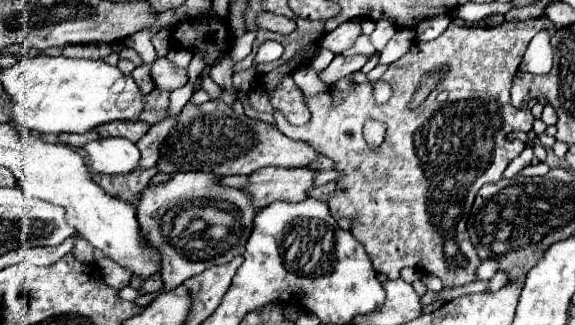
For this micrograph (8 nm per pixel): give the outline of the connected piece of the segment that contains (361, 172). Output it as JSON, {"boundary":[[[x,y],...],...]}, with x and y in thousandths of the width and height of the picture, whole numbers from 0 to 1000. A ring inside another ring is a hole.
{"boundary":[[[950,49],[922,55],[922,62],[911,62],[911,68],[873,68],[873,74],[859,80],[859,86],[838,86],[838,80],[814,86],[814,80],[793,80],[793,74],[783,74],[783,80],[779,80],[779,86],[776,86],[758,123],[748,123],[748,129],[727,129],[727,123],[720,123],[717,148],[713,148],[696,185],[689,185],[689,191],[682,191],[682,197],[675,203],[675,215],[671,215],[668,234],[661,240],[664,252],[675,252],[675,258],[682,265],[682,302],[678,302],[671,320],[661,320],[661,326],[657,326],[657,320],[650,314],[647,252],[633,252],[633,258],[623,258],[623,277],[616,277],[616,289],[609,289],[609,302],[602,302],[602,314],[591,314],[588,326],[577,326],[574,283],[563,283],[563,289],[546,295],[546,302],[532,302],[532,326],[539,332],[543,363],[539,363],[539,375],[529,382],[529,388],[508,388],[508,382],[501,382],[497,363],[480,338],[477,369],[480,369],[483,400],[490,400],[490,412],[497,412],[501,425],[515,425],[515,431],[539,437],[553,468],[560,468],[563,480],[570,480],[570,486],[581,498],[581,523],[591,529],[595,542],[584,554],[584,591],[570,609],[574,658],[577,658],[581,671],[605,671],[605,677],[612,683],[609,714],[616,720],[616,732],[619,732],[623,745],[633,751],[633,763],[637,763],[637,775],[640,775],[640,788],[643,788],[650,825],[654,825],[657,837],[668,837],[678,862],[689,862],[692,843],[696,843],[696,831],[699,831],[699,825],[710,825],[710,818],[727,825],[727,831],[734,831],[734,837],[744,837],[744,843],[751,843],[751,849],[762,849],[762,855],[769,862],[772,886],[803,880],[803,874],[814,874],[814,868],[824,862],[824,849],[828,849],[828,825],[835,818],[835,794],[831,794],[831,782],[828,782],[828,769],[824,769],[824,757],[821,757],[821,745],[817,745],[817,732],[814,732],[810,683],[814,683],[814,665],[817,665],[817,646],[821,646],[821,628],[824,628],[828,591],[831,591],[842,566],[870,560],[870,554],[873,554],[873,535],[877,535],[877,523],[880,523],[880,511],[883,511],[883,505],[887,505],[887,498],[890,498],[890,492],[911,462],[911,449],[915,449],[908,431],[897,431],[897,425],[890,425],[890,418],[883,418],[883,412],[887,412],[890,400],[922,406],[922,400],[925,400],[929,357],[922,351],[922,338],[901,338],[901,332],[890,326],[890,314],[887,314],[887,258],[890,258],[890,240],[894,240],[897,215],[901,215],[901,197],[908,191],[908,166],[915,160],[918,129],[922,129],[922,123],[929,117],[929,105],[936,105],[939,92],[953,92],[953,105],[963,111],[963,98],[967,98],[970,86],[967,86]],[[772,197],[783,203],[779,234],[758,265],[758,277],[741,302],[741,314],[737,314],[727,338],[710,338],[710,308],[717,302],[720,277],[727,271],[734,228],[744,228],[744,222],[751,222],[751,215],[758,215],[762,203],[772,203]],[[762,283],[779,283],[779,308],[776,308],[772,320],[758,314],[758,289],[762,289]],[[643,357],[664,369],[664,375],[675,388],[675,425],[671,425],[671,437],[668,437],[668,449],[664,449],[664,468],[657,468],[657,474],[650,474],[650,468],[640,455],[640,443],[633,437],[633,418],[630,418],[633,369],[643,363]]]}

